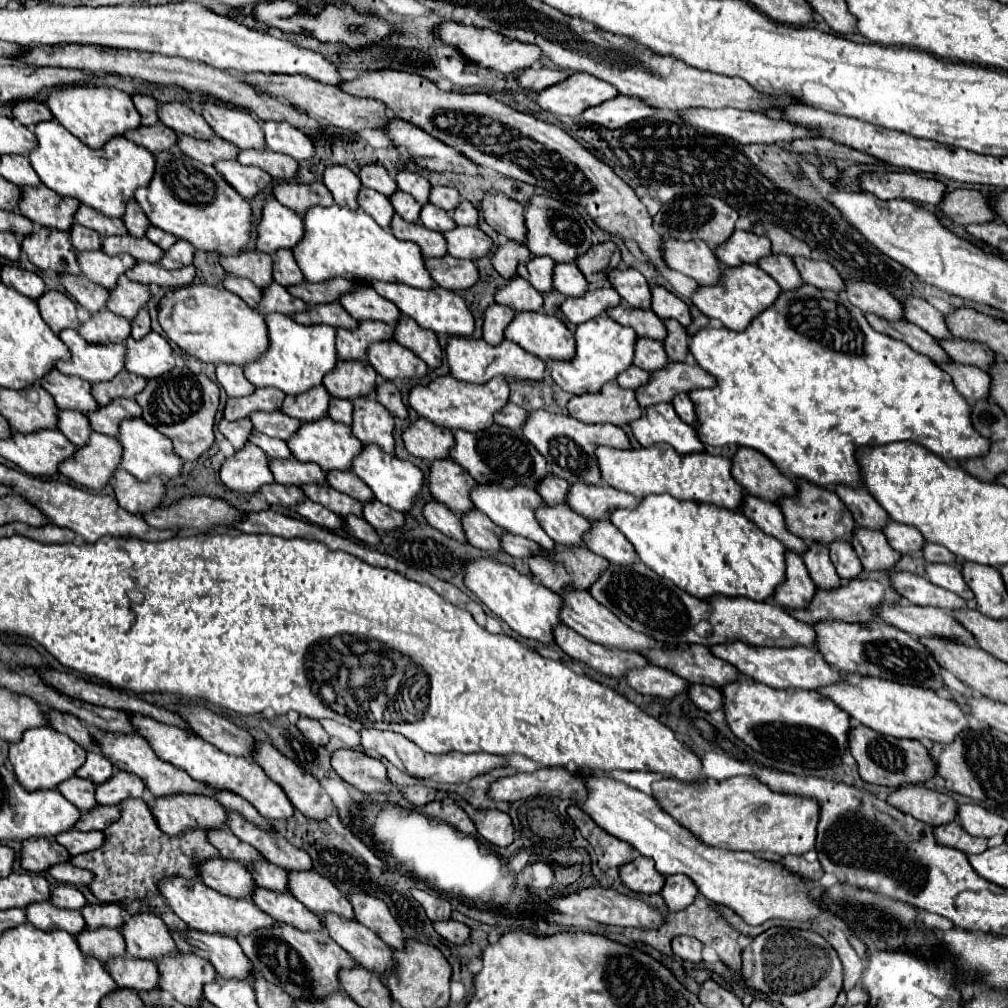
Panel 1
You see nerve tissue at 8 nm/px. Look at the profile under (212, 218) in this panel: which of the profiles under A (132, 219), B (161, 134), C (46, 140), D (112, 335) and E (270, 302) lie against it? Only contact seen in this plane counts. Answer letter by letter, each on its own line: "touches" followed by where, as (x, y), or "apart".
A: touches (143, 211)
B: touches (165, 151)
C: touches (151, 180)
D: apart
E: apart

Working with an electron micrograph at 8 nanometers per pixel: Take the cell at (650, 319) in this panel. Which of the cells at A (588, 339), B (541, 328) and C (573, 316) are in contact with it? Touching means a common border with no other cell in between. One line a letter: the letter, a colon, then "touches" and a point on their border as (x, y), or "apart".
A: touches (622, 325)
B: apart
C: touches (613, 307)

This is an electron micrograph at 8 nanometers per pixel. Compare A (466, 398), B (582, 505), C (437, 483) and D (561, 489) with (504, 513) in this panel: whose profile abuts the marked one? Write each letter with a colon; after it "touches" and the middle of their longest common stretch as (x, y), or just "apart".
A: apart
B: apart
C: touches (471, 498)
D: touches (541, 497)

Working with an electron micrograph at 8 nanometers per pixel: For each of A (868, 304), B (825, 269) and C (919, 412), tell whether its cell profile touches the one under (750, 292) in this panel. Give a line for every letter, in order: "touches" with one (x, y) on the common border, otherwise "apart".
A: apart
B: apart
C: touches (754, 317)

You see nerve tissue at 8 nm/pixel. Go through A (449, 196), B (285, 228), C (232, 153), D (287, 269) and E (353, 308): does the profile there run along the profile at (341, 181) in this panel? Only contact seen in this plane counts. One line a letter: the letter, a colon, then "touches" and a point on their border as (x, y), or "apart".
A: apart
B: apart
C: apart
D: apart
E: apart

